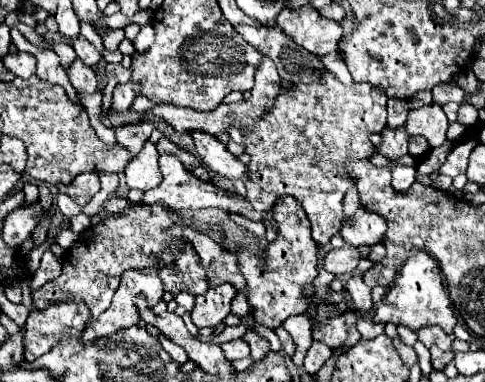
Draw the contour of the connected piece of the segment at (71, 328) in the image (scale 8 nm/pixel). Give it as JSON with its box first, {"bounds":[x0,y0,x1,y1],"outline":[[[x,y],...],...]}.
{"bounds":[23,300,89,360],"outline":[[[61,300],[57,304],[49,304],[45,310],[31,310],[23,334],[25,360],[37,360],[49,352],[63,336],[79,338],[87,322],[89,308],[81,302]]]}

